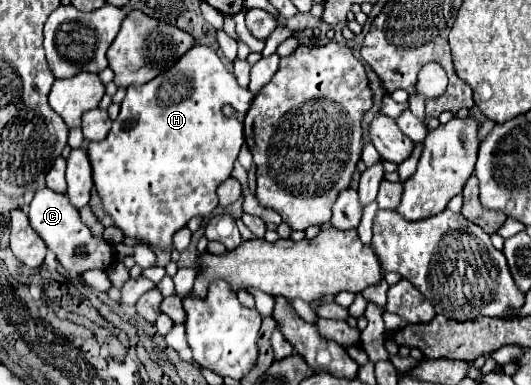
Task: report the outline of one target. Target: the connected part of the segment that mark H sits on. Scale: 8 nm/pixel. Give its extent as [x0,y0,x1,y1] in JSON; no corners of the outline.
[86,46,252,248]

